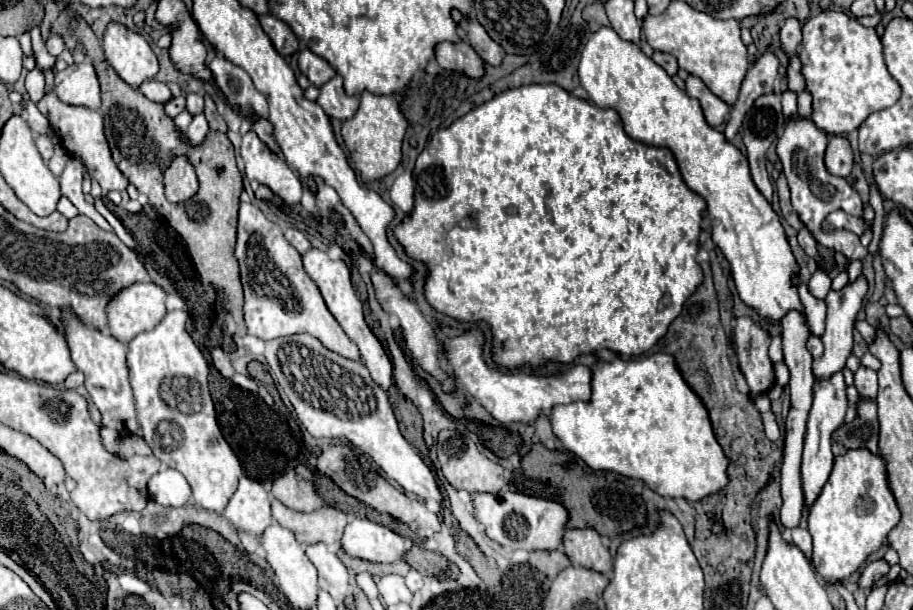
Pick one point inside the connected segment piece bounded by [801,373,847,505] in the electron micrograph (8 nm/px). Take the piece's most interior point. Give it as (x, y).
(829, 402)

